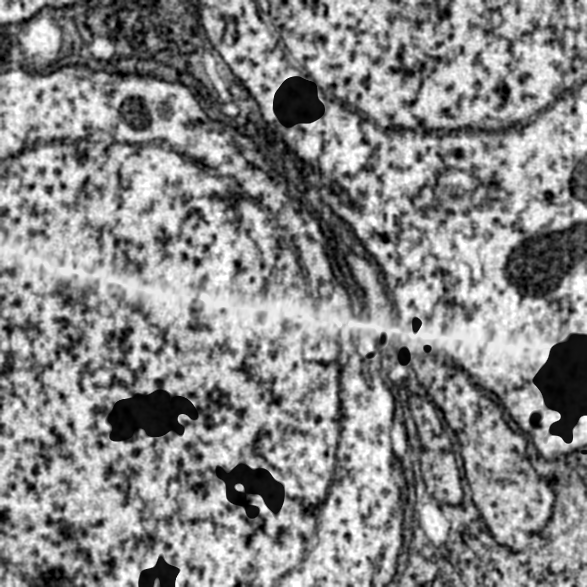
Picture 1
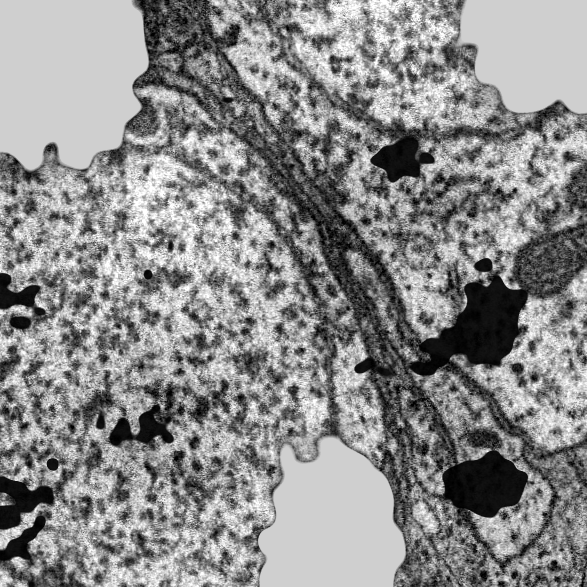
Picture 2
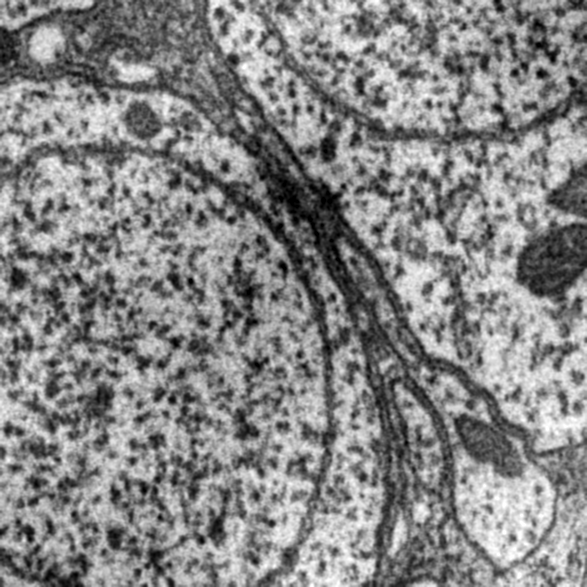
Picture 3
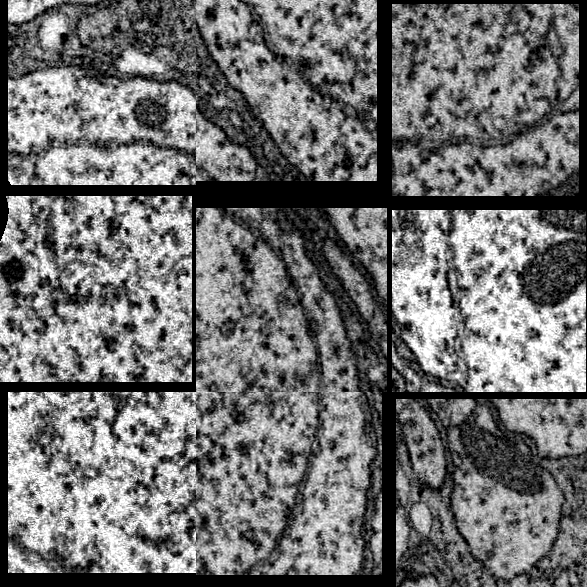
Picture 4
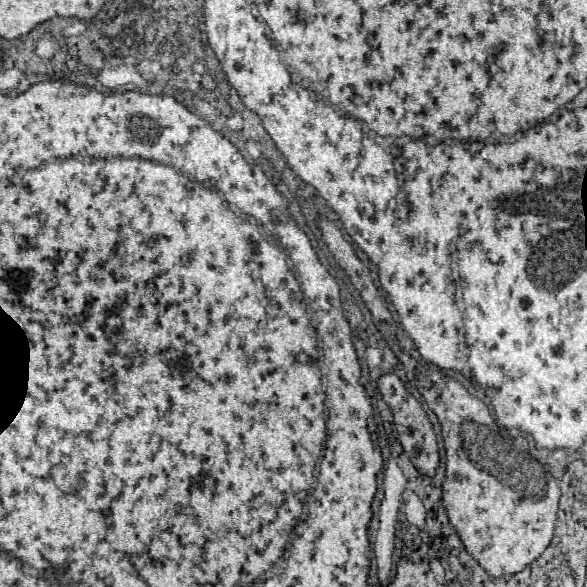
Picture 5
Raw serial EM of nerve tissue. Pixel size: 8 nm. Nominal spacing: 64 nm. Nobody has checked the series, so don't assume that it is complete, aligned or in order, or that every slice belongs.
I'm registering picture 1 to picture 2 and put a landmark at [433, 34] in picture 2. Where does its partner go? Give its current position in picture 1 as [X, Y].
[427, 33]

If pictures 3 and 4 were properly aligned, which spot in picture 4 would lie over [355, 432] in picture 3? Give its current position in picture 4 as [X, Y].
[345, 419]

